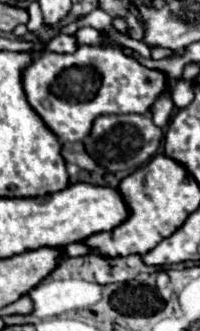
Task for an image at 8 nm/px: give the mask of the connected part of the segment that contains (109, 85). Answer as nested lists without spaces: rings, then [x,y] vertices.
[[[107,35],[105,45],[79,45],[75,53],[43,53],[35,59],[23,73],[23,87],[29,105],[39,113],[45,125],[57,135],[61,143],[77,143],[89,135],[93,121],[99,115],[119,115],[119,113],[147,113],[155,99],[167,89],[167,75],[159,69],[149,69],[141,65],[135,57],[123,53],[123,45],[113,43]]]

